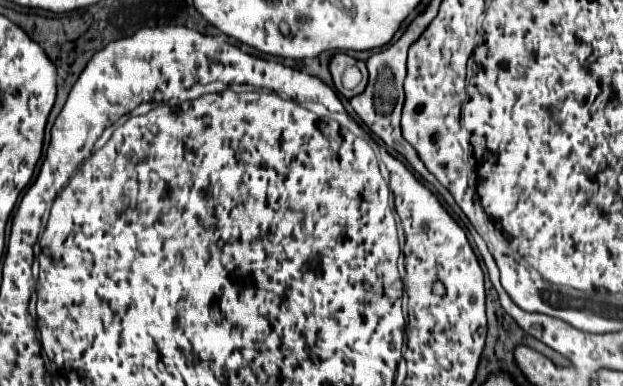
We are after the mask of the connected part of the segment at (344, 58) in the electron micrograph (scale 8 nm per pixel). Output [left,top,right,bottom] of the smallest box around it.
[329,52,369,98]

